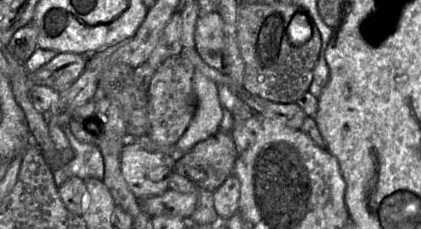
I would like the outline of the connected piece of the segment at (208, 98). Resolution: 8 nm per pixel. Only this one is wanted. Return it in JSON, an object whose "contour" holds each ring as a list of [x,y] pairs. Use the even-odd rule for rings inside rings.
{"contour":[[[195,68],[192,85],[197,109],[188,128],[175,144],[180,153],[189,152],[195,145],[219,132],[223,117],[217,84]]]}

